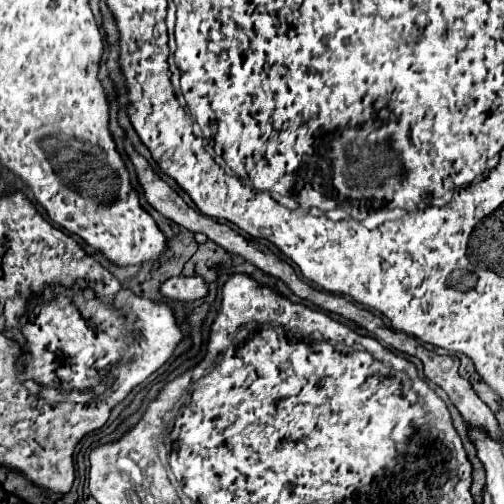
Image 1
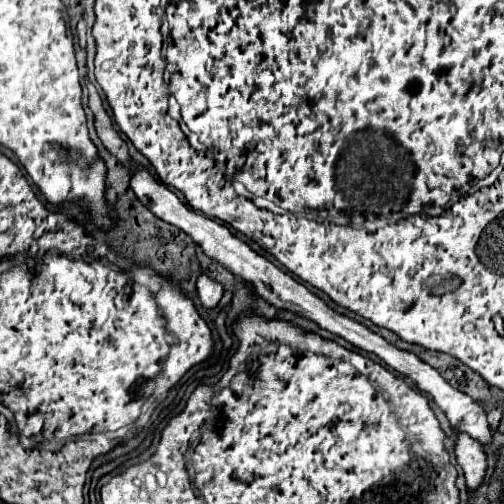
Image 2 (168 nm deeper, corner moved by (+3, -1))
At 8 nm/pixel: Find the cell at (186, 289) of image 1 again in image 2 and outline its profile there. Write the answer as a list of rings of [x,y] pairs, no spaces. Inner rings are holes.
[[[204,273],[198,275],[196,279],[196,293],[198,293],[198,299],[204,307],[216,307],[220,297],[222,297],[222,285],[212,281],[210,277],[206,277]]]

